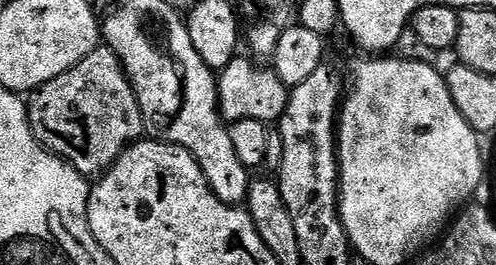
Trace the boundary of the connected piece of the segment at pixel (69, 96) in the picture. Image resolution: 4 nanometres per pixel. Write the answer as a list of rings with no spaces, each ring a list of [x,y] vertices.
[[[107,46],[96,48],[66,74],[37,88],[27,97],[26,107],[40,145],[89,178],[107,172],[129,144],[145,135],[138,98],[122,62]]]

